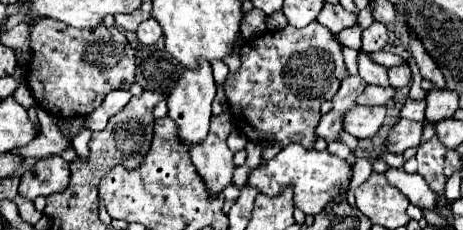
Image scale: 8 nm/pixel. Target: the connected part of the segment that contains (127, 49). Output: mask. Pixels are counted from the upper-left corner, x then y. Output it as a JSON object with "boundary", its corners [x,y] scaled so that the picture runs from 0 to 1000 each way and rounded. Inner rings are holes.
{"boundary":[[[89,78],[71,91],[67,113],[67,261],[54,296],[63,383],[76,417],[76,435],[114,504],[123,513],[162,513],[162,504],[188,504],[197,496],[222,435],[222,417],[240,391],[279,383],[292,357],[292,217],[279,200],[270,148],[261,148],[253,122],[201,122],[201,130],[175,130],[145,104],[132,104],[110,78]]]}

